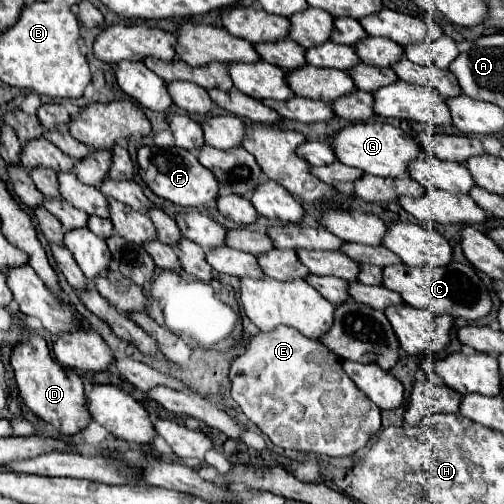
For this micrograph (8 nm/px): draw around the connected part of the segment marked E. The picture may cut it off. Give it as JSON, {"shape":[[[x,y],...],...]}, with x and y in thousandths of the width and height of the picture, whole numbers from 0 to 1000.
{"shape":[[[552,645],[540,657],[512,657],[496,669],[484,700],[456,716],[452,748],[460,760],[460,792],[476,804],[484,823],[560,891],[639,899],[655,907],[698,903],[754,851],[754,812],[694,756],[679,732],[675,708],[635,685],[635,677],[619,677],[579,649]]]}

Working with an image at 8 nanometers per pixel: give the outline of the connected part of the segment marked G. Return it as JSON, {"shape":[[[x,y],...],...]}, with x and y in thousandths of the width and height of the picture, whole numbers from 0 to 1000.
{"shape":[[[750,240],[694,244],[675,260],[667,260],[659,272],[651,272],[647,280],[663,292],[659,300],[667,304],[667,315],[675,323],[710,331],[722,343],[750,347],[750,351],[794,351],[810,339],[810,323],[837,308],[837,292],[813,268],[806,268],[790,252],[778,252],[770,244],[750,244]]]}

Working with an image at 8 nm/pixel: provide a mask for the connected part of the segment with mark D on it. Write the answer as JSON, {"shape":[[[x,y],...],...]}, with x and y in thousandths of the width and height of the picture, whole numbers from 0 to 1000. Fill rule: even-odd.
{"shape":[[[60,657],[48,661],[52,673],[28,688],[24,696],[24,728],[32,744],[32,760],[40,772],[40,788],[48,800],[91,839],[115,851],[119,863],[151,863],[167,855],[179,839],[179,815],[171,808],[171,784],[163,752],[143,736],[143,752],[131,728],[123,728],[111,712],[103,712],[91,677]]]}

